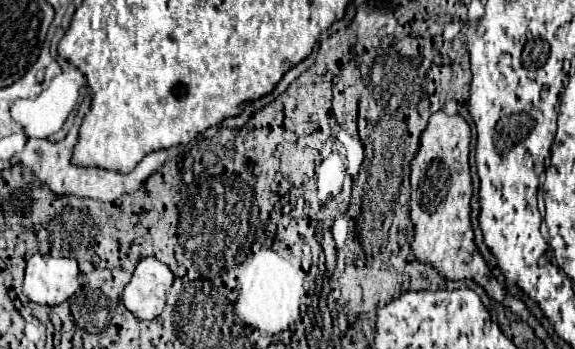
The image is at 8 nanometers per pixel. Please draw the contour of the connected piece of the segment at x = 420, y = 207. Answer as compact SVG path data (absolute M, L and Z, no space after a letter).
M437 111L429 117L429 123L419 139L419 151L411 159L411 223L413 223L413 241L411 251L417 261L431 265L449 281L475 281L487 295L501 303L503 287L493 277L485 259L473 243L471 229L471 175L469 175L469 141L471 129L461 115L449 117L443 111Z

